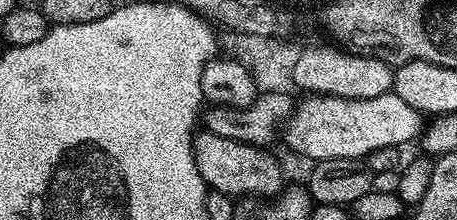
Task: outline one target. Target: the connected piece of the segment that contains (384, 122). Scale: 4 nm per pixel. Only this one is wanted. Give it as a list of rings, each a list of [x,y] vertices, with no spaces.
[[[392,92],[371,96],[371,100],[351,100],[339,96],[315,94],[305,96],[294,105],[293,112],[283,126],[285,142],[297,154],[317,162],[332,158],[364,159],[375,148],[404,147],[423,130],[423,115],[411,104],[399,100]]]

